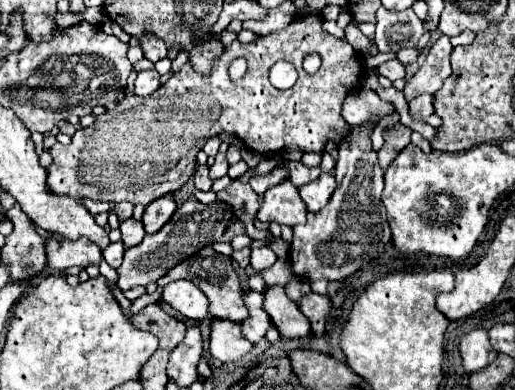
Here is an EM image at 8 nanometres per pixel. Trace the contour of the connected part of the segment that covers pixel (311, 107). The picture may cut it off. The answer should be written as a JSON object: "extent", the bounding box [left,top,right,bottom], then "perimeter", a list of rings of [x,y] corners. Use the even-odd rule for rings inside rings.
{"extent":[48,17,362,205],"perimeter":[[[320,17],[294,19],[286,29],[258,37],[254,43],[242,45],[234,41],[230,47],[224,49],[224,55],[214,65],[210,77],[194,73],[192,67],[186,63],[158,91],[154,91],[152,97],[132,95],[128,99],[122,99],[122,103],[118,103],[116,109],[100,115],[94,125],[78,129],[70,145],[56,143],[50,149],[54,161],[48,167],[48,187],[58,195],[70,195],[74,199],[90,197],[104,199],[110,203],[130,201],[134,205],[150,205],[158,197],[182,189],[188,183],[192,171],[196,169],[196,153],[204,147],[208,137],[214,137],[224,131],[234,133],[250,151],[260,155],[274,155],[284,147],[298,149],[302,153],[324,153],[328,141],[340,145],[344,143],[344,139],[348,139],[348,131],[352,131],[352,127],[342,119],[342,105],[348,93],[362,85],[362,75],[362,57],[354,51],[354,47],[348,41],[328,35],[322,29]],[[306,53],[318,53],[322,57],[322,67],[316,75],[308,75],[302,69],[302,59]],[[238,57],[244,57],[248,61],[248,71],[238,83],[234,83],[228,77],[228,65]],[[278,61],[288,61],[298,71],[298,81],[288,91],[276,89],[268,81],[268,71]]]}

